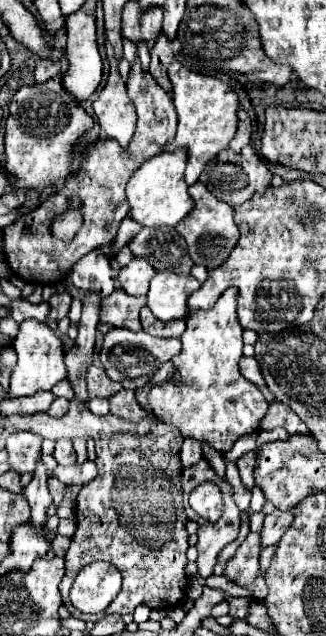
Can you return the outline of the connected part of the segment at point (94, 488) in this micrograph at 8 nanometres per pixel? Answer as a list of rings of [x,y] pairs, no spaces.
[[[157,421],[153,425],[153,433],[145,433],[145,437],[137,437],[137,433],[113,433],[113,437],[97,437],[95,441],[95,453],[97,453],[97,477],[83,485],[81,493],[77,495],[77,531],[71,537],[71,545],[65,553],[65,577],[59,585],[65,607],[71,611],[71,599],[69,589],[73,585],[73,579],[77,577],[79,569],[85,563],[93,561],[109,561],[115,567],[119,567],[123,575],[123,591],[125,597],[115,597],[111,605],[101,615],[111,613],[133,613],[137,605],[147,605],[151,609],[165,609],[173,607],[185,597],[187,589],[187,575],[185,575],[185,563],[187,563],[187,515],[183,511],[183,493],[181,493],[181,461],[179,461],[179,449],[181,449],[181,433],[173,429],[173,425],[165,421]]]

